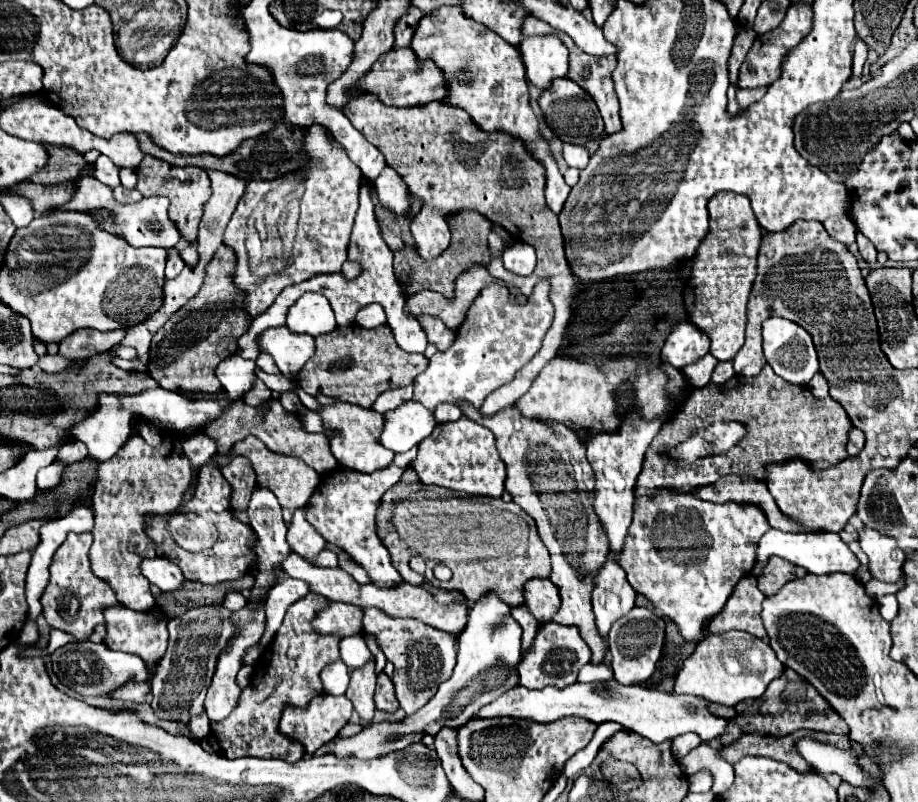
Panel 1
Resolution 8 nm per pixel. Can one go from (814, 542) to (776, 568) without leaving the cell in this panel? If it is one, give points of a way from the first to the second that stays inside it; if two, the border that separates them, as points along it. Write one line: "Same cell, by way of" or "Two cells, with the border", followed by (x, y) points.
Two cells, with the border (757, 576), (761, 574), (769, 559), (774, 556), (782, 557), (793, 565), (806, 569), (808, 572)

